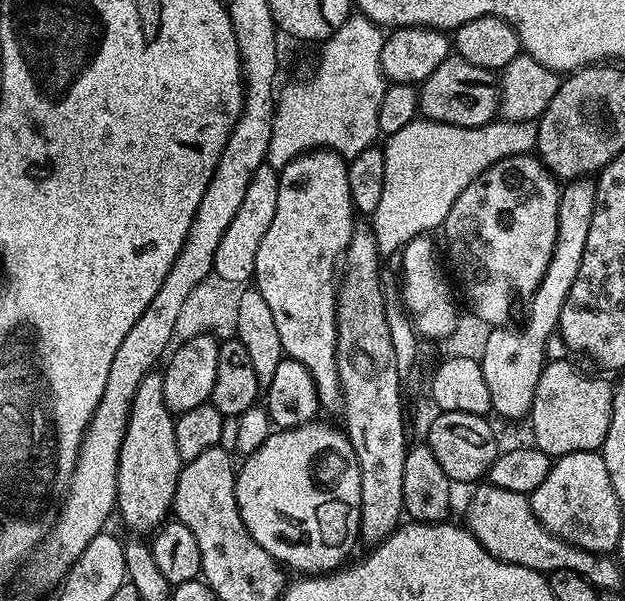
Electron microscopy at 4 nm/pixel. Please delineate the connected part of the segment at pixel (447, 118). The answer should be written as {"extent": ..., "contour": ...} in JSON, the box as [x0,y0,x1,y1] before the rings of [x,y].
{"extent":[419,54,501,128],"contour":[[[450,54],[439,67],[419,85],[419,112],[424,119],[464,128],[478,128],[490,123],[501,107],[501,89],[496,75],[483,66],[471,66],[459,55]]]}

